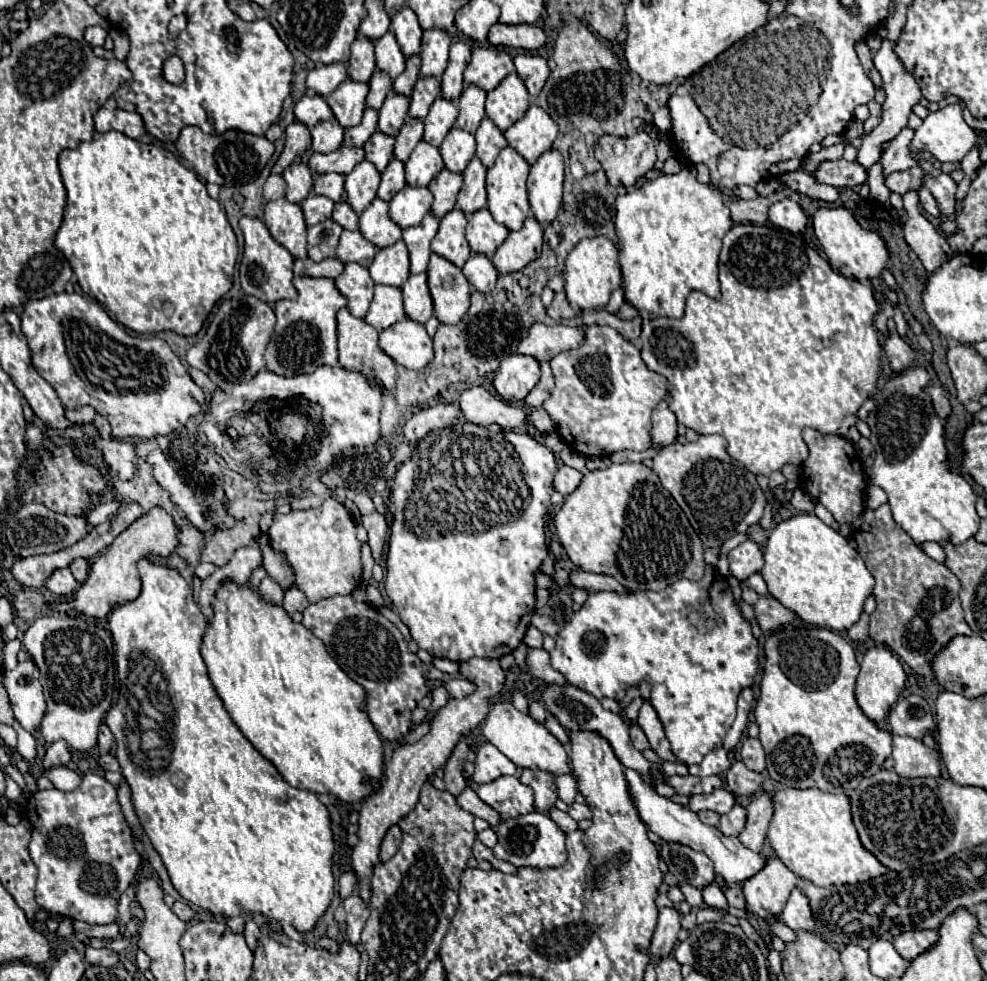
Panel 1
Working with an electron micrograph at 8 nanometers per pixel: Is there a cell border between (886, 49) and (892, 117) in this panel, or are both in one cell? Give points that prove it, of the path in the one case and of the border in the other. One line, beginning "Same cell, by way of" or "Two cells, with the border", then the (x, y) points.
Same cell, by way of (900, 76)

